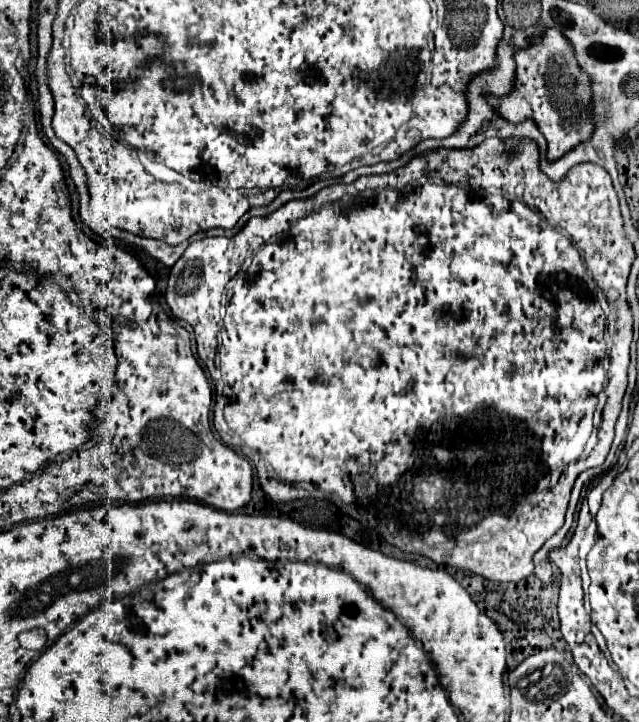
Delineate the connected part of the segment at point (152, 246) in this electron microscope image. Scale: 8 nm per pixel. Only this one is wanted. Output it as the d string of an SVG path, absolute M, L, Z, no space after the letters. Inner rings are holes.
M197 232L195 236L191 236L189 240L185 240L183 244L177 244L177 246L169 246L167 242L161 242L161 240L151 240L151 238L145 238L145 236L135 236L133 234L133 246L139 246L143 250L147 250L153 258L157 258L159 262L163 262L165 266L173 266L181 254L185 252L185 248L189 246L189 242L193 240L201 240L203 238L203 232Z

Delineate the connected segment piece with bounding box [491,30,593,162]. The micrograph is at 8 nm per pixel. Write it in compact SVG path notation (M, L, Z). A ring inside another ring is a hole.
M545 32L541 42L519 50L515 54L517 62L517 84L509 96L491 98L497 106L497 112L505 116L509 122L521 122L525 118L533 118L539 130L545 134L549 150L547 160L553 162L573 150L579 142L585 142L591 132L593 124L589 120L591 114L591 88L589 76L577 68L573 60L573 52L569 42L559 32Z

